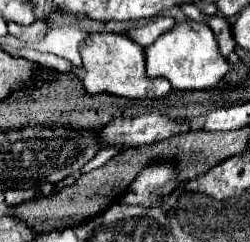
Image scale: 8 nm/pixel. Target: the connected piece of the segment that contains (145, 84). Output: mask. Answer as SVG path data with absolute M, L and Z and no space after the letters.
M91 33L81 45L79 53L83 57L83 87L87 93L111 93L129 99L159 99L171 93L171 85L165 79L145 77L145 55L143 47L121 33Z

